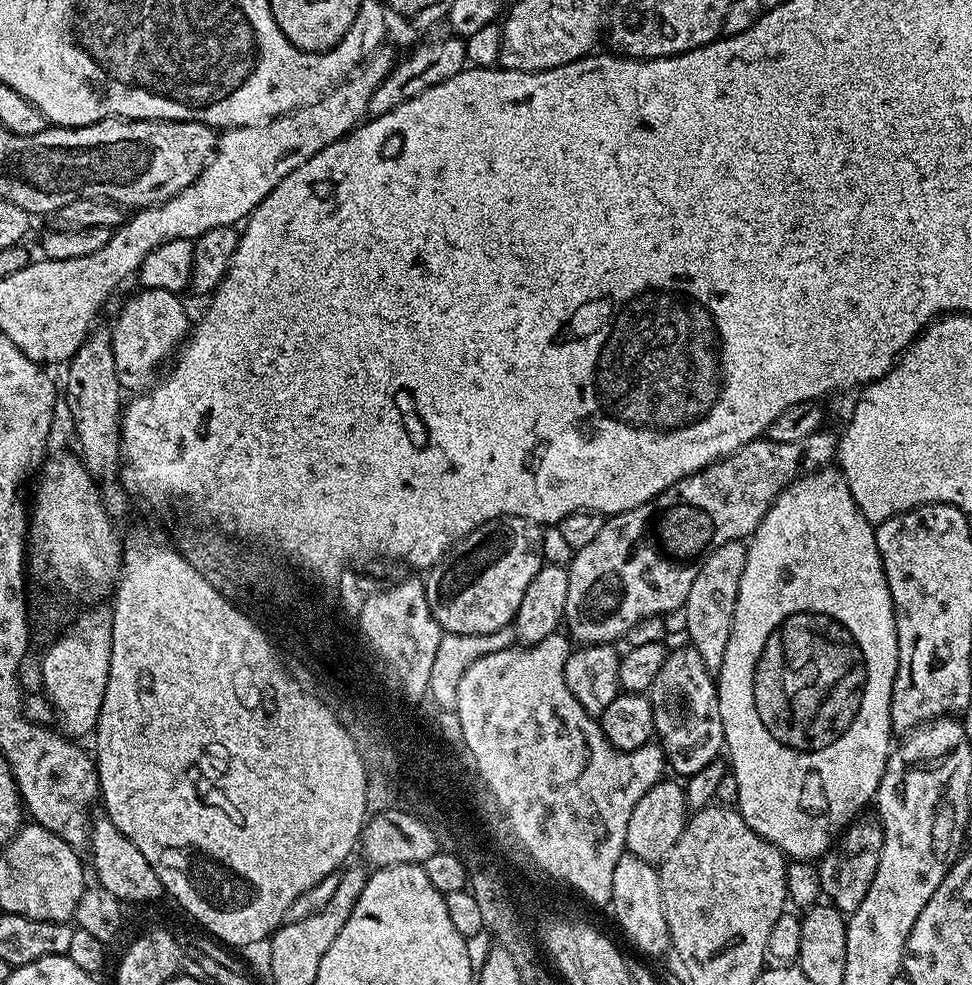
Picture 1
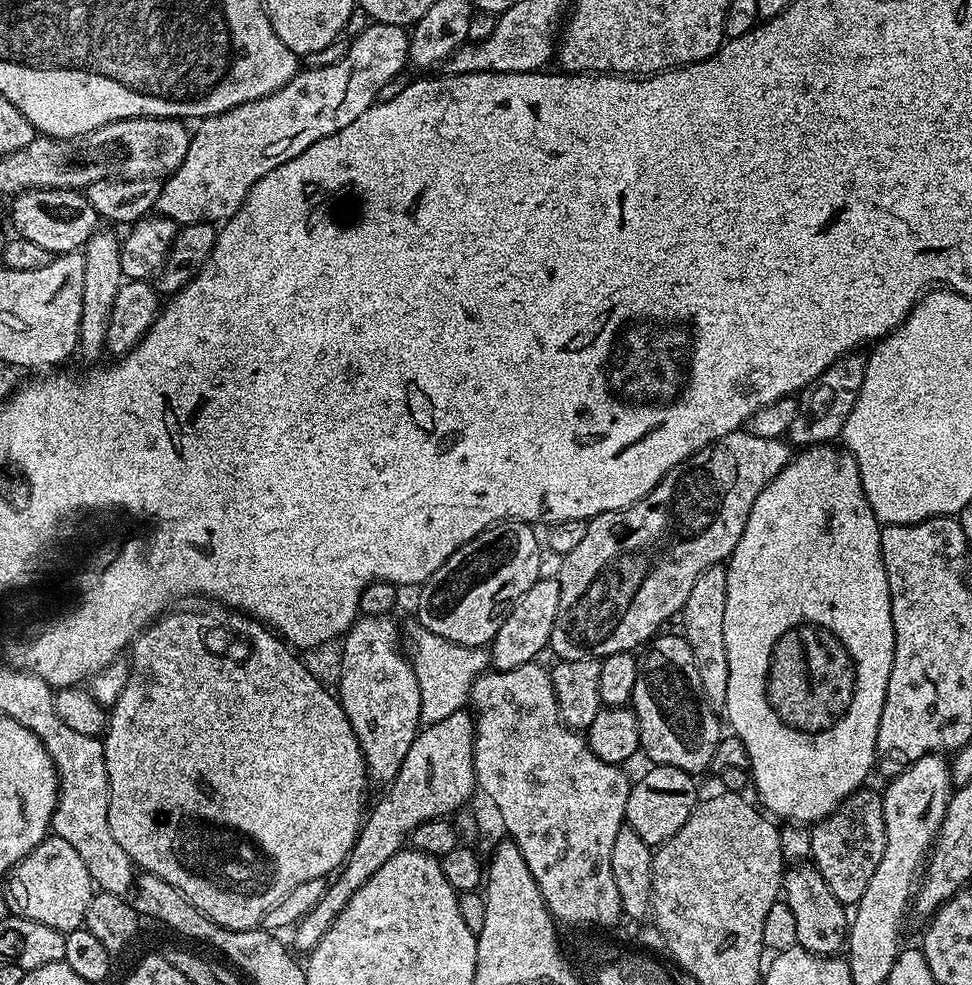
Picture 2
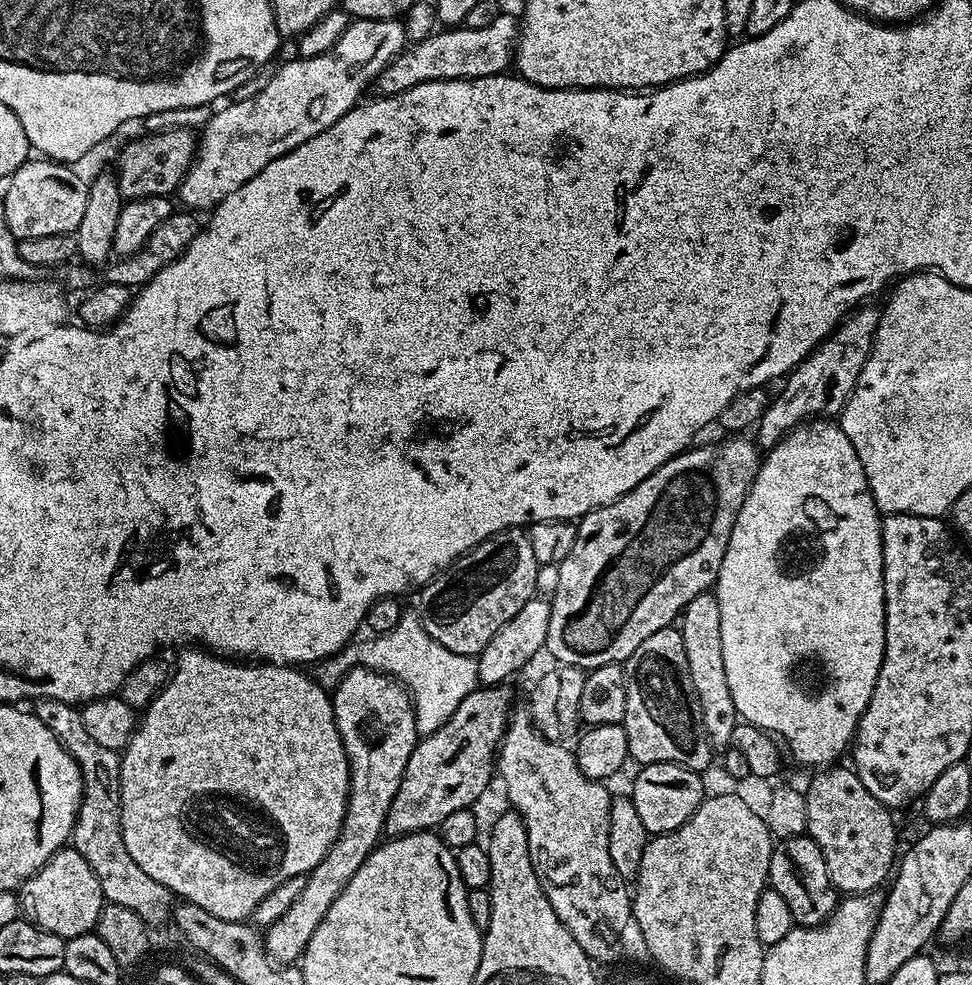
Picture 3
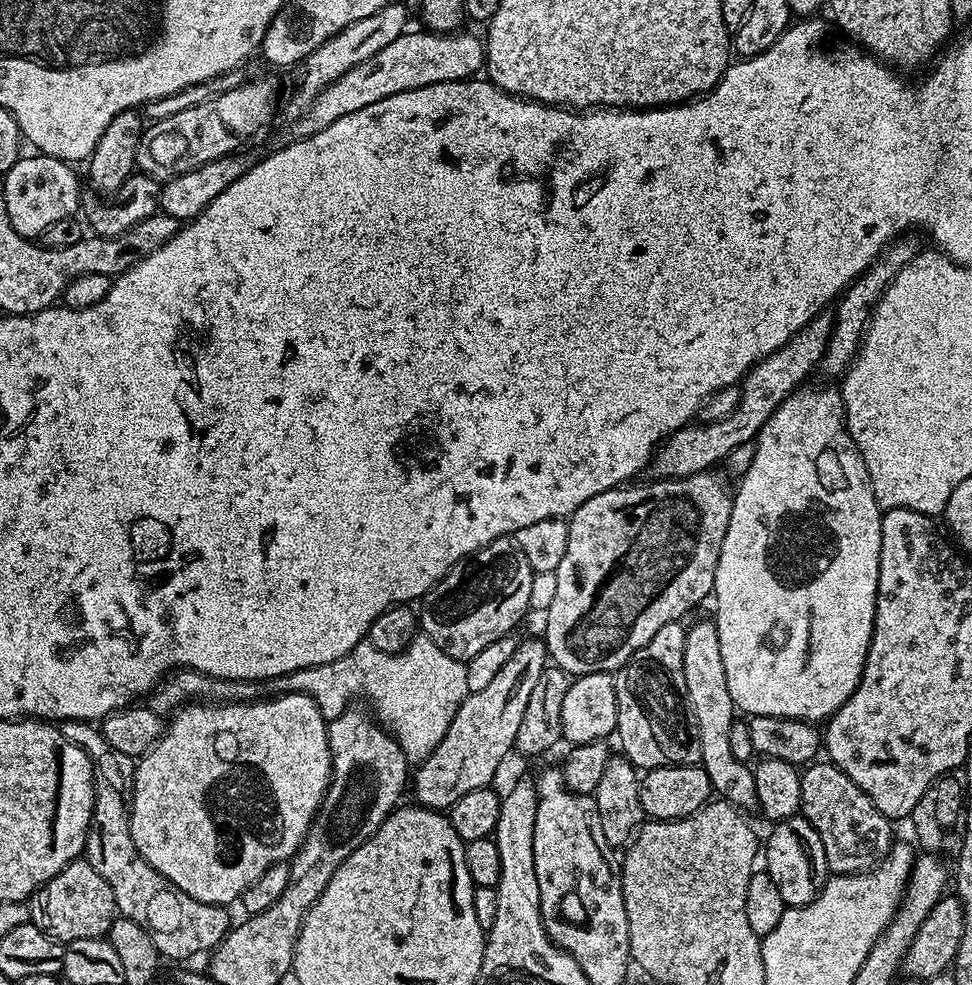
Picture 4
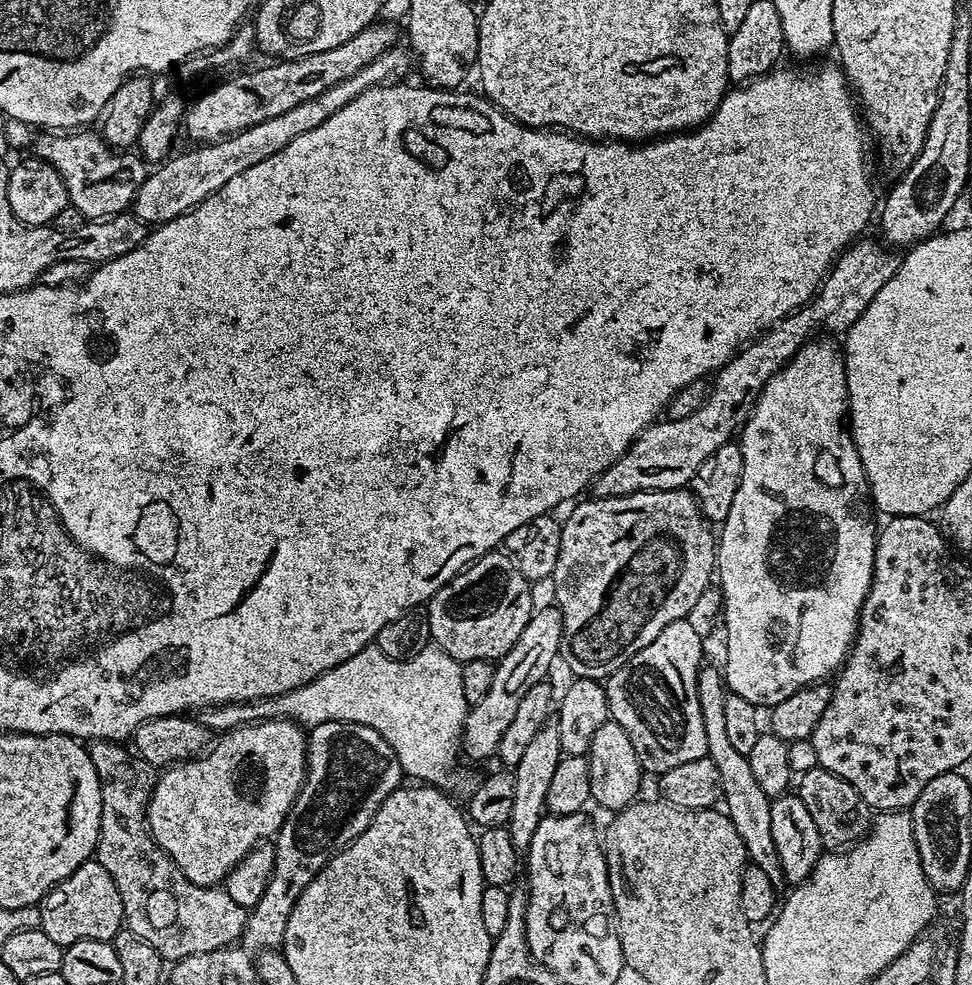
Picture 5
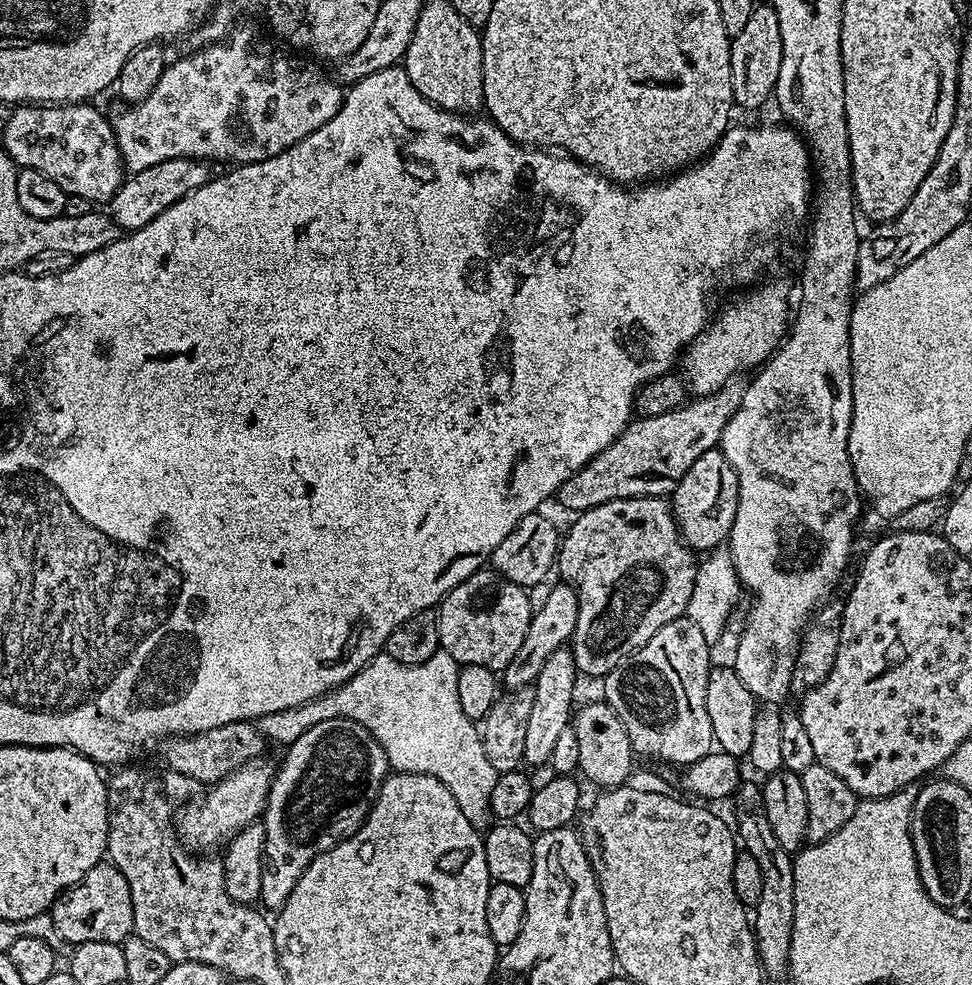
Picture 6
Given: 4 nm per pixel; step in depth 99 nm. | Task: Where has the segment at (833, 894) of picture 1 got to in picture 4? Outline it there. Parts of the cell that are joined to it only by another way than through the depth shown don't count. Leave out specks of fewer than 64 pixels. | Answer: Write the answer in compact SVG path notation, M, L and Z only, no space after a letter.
M813 762L800 772L802 802L800 812L818 830L826 850L829 873L849 876L855 872L870 872L886 858L894 843L893 821L883 816L862 789L854 786L838 766L831 762Z

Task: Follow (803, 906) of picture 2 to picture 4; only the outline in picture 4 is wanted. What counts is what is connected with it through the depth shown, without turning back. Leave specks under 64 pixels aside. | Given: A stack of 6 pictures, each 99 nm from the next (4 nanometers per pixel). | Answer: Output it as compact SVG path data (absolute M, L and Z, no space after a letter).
M802 814L777 820L771 828L768 841L762 844L762 864L770 878L774 878L774 886L778 886L782 902L789 908L801 908L814 902L830 875L826 850L822 846L822 838L818 838L818 830L814 830Z

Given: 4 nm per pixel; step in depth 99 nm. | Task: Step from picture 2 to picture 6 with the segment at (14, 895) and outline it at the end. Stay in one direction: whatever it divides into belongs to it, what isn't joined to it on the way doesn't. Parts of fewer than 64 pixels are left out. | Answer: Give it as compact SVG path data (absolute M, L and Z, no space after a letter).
M101 862L86 870L86 874L52 903L50 915L54 930L63 938L65 945L75 946L82 942L114 942L123 945L125 938L134 932L134 902L130 898L130 882L122 870L111 862Z

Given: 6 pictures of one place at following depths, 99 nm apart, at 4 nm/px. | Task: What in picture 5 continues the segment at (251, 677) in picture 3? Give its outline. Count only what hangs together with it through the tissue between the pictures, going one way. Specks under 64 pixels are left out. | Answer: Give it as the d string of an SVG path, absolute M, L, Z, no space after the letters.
M271 720L231 728L203 754L184 763L174 763L159 773L148 809L148 828L154 842L198 886L219 885L246 858L255 844L268 842L280 831L308 769L308 741L305 729L293 720Z

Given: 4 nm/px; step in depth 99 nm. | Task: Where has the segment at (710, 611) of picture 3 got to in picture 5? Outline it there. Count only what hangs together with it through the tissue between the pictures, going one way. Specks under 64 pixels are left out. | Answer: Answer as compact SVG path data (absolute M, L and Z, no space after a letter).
M701 667L696 673L696 685L698 686L698 706L702 706L702 726L706 726L707 756L714 762L714 766L718 766L723 811L730 818L730 822L734 822L734 830L738 830L738 838L742 838L742 846L746 850L748 860L757 864L773 885L783 885L784 871L778 862L777 850L774 847L774 833L770 830L772 801L766 794L766 790L762 790L762 786L758 786L758 782L754 779L747 756L738 754L738 750L726 735L724 713L726 685L723 671L719 667Z

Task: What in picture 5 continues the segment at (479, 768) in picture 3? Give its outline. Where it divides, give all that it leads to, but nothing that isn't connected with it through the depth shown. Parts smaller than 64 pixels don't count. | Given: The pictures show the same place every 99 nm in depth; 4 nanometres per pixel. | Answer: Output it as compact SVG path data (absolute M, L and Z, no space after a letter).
M553 606L533 611L530 622L526 622L526 630L522 630L522 634L518 634L516 645L495 665L496 673L494 674L494 682L490 682L490 694L486 694L486 698L482 698L482 702L471 705L468 709L462 737L463 755L465 752L472 760L488 760L496 756L498 742L502 738L502 734L506 734L506 726L510 726L511 720L514 719L514 713L518 710L518 702L522 702L522 698L526 698L526 690L530 690L530 686L541 683L547 677L544 675L551 670L552 663L555 660L557 663L561 642L562 614L559 608Z

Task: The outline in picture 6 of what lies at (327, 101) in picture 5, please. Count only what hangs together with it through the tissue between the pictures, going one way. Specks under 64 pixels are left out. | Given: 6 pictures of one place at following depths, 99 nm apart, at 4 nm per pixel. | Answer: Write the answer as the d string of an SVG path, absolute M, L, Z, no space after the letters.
M174 158L166 162L158 162L158 166L146 166L146 170L133 172L122 182L122 186L114 194L110 202L112 221L121 230L131 230L146 226L146 222L154 222L162 210L174 206L186 194L198 190L210 179L209 165L203 160L187 160Z

